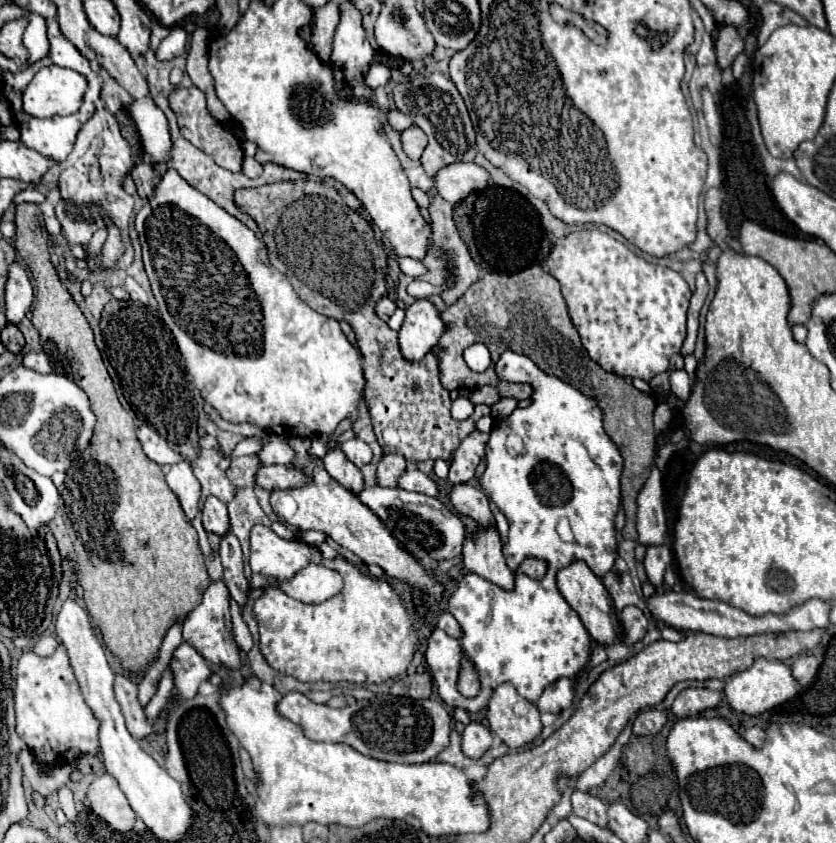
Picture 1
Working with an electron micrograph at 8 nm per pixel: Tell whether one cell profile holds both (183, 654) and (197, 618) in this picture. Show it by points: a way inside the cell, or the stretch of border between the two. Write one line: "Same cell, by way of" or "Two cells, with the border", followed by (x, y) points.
Two cells, with the border (183, 642), (189, 643), (194, 647), (213, 668)

